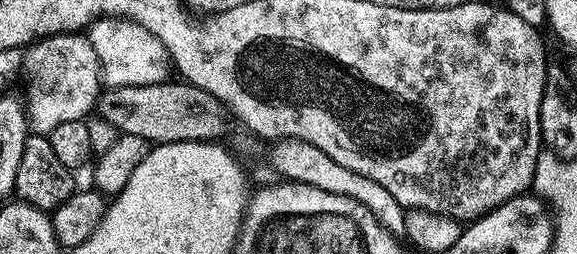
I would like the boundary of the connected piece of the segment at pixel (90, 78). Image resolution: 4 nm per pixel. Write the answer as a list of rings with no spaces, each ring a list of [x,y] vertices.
[[[77,32],[52,34],[38,41],[27,58],[27,94],[25,109],[29,126],[36,134],[50,135],[57,124],[83,120],[96,107],[101,79],[95,53],[88,39]]]

